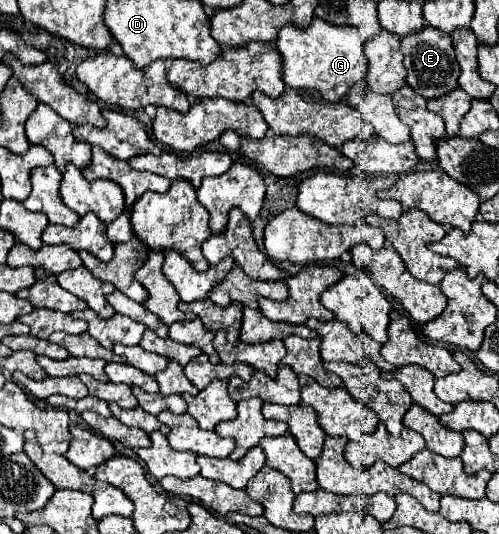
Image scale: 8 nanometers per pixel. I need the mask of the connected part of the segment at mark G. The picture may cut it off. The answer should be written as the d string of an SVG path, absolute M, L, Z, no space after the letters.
M313 18L311 26L303 30L297 26L283 26L275 44L283 58L283 82L293 90L319 96L325 102L341 102L349 90L365 78L365 42L353 26L331 26L319 18Z

